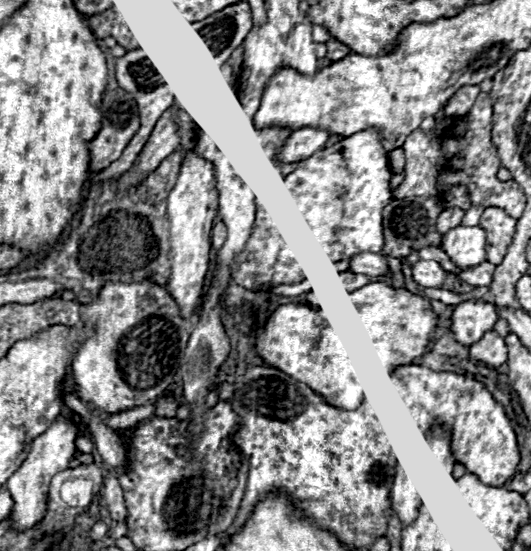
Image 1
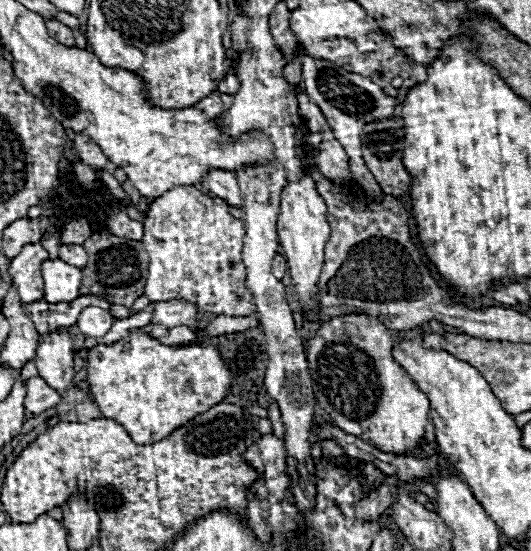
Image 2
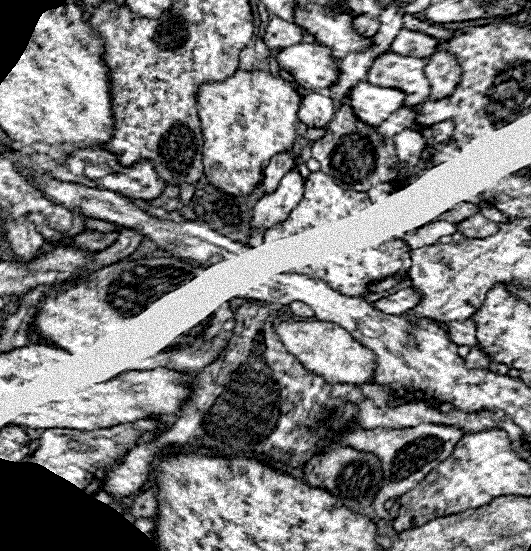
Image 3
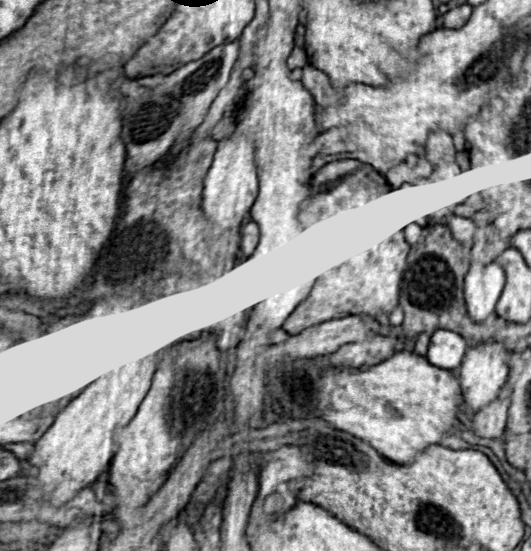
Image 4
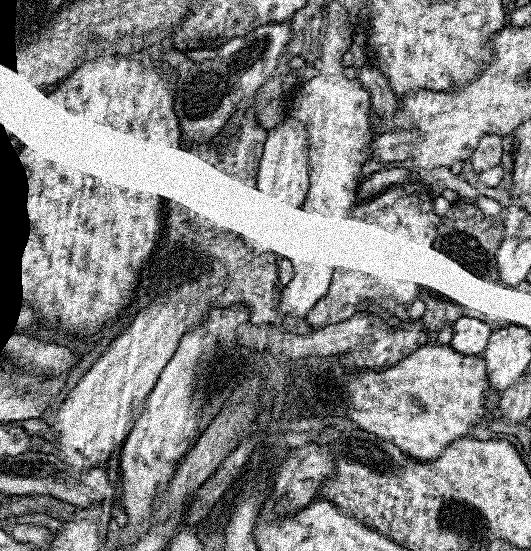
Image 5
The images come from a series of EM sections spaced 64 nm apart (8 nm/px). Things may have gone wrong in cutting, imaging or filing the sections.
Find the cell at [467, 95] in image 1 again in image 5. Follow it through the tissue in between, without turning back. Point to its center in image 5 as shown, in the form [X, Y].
[490, 152]

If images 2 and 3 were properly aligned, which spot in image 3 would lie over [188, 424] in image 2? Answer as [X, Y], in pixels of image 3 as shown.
[200, 141]

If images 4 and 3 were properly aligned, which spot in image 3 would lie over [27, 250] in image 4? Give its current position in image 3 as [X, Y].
[193, 516]

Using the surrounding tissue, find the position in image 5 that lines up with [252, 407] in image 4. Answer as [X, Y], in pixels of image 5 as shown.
[277, 395]

